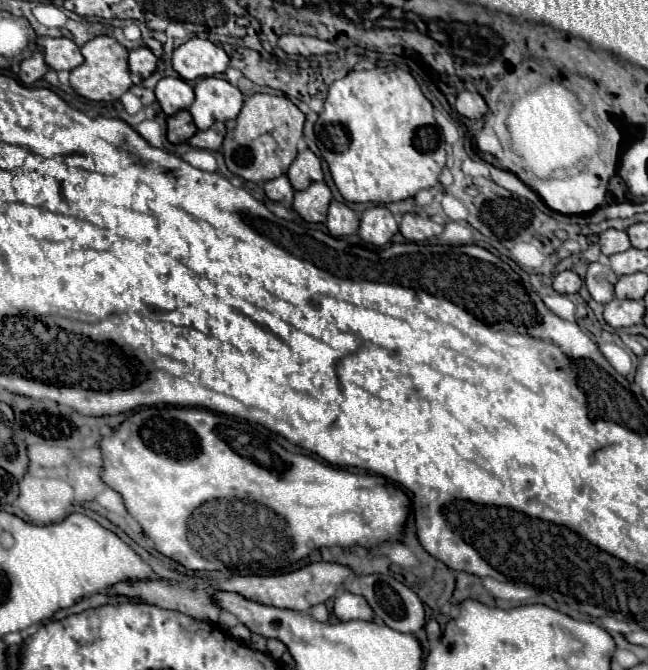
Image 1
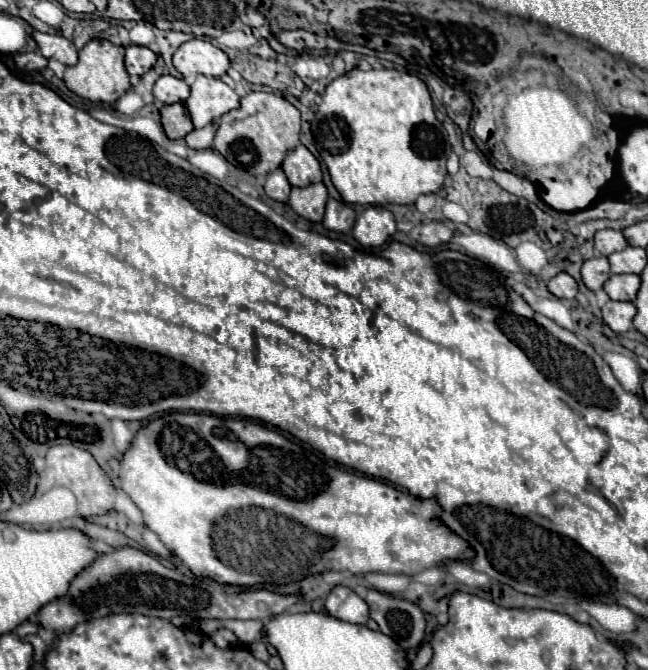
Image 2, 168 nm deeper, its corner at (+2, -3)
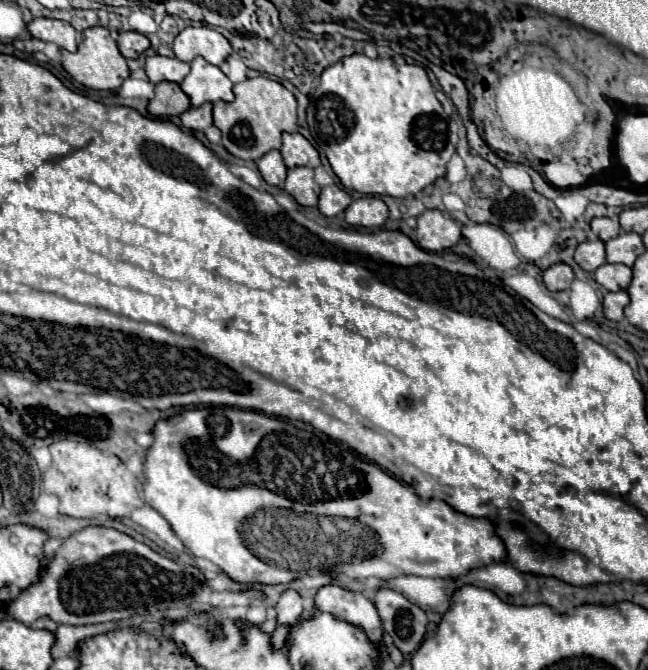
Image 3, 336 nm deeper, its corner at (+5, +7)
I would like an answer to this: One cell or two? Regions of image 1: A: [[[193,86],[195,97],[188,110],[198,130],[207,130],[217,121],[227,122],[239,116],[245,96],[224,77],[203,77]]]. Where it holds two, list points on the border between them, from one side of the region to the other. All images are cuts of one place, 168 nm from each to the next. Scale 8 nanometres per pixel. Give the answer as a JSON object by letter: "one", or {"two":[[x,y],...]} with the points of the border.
{"A":"one"}

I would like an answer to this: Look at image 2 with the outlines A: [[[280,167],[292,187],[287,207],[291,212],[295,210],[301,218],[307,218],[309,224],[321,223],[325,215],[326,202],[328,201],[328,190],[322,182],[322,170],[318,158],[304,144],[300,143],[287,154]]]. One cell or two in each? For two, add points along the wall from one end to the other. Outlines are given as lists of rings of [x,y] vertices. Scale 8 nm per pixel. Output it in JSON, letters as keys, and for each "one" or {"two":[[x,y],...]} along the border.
{"A":{"two":[[321,182],[317,181],[304,187],[292,187]]}}

